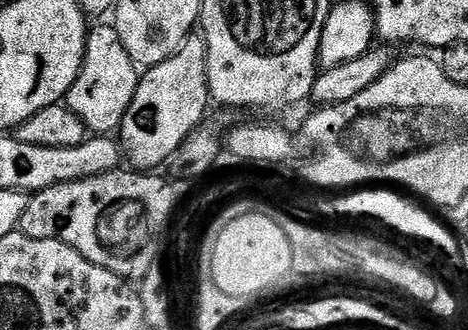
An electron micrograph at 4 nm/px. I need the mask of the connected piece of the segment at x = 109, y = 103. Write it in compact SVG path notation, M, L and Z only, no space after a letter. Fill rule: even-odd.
M113 24L98 25L89 30L86 39L86 58L76 83L64 101L85 122L87 130L98 135L110 135L121 126L124 115L136 95L140 80L139 66L128 55L120 35ZM114 129L114 130L113 130Z

